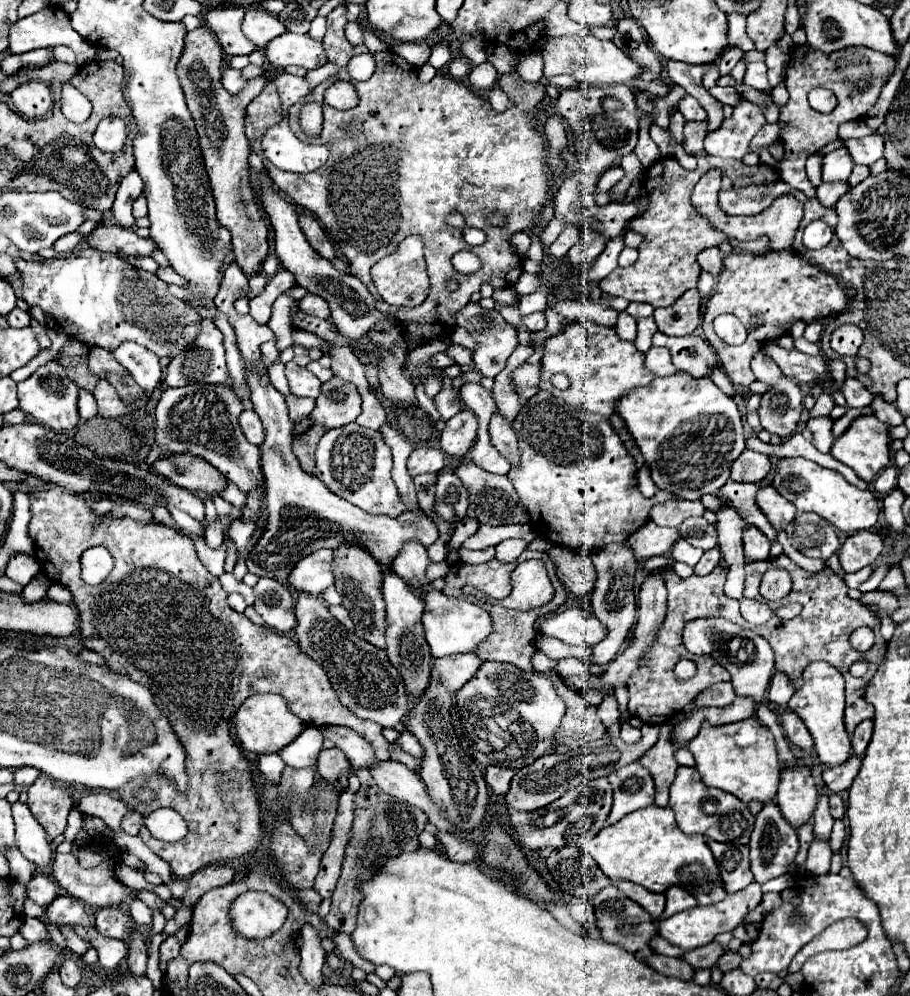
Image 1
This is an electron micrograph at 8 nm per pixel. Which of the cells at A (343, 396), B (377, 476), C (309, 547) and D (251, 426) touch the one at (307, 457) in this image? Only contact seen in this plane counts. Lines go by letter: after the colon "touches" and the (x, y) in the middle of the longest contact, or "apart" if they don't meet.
A: touches (321, 426)
B: touches (315, 450)
C: touches (297, 458)
D: apart

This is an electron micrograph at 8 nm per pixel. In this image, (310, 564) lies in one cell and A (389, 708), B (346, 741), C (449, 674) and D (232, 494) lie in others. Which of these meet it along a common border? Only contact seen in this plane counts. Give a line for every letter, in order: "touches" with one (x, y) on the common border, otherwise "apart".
A: touches (307, 593)
B: apart
C: apart
D: apart

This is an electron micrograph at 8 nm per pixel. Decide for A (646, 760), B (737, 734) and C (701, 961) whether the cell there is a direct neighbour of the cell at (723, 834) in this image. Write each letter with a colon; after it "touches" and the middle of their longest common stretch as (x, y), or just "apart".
A: touches (671, 784)
B: touches (735, 796)
C: apart

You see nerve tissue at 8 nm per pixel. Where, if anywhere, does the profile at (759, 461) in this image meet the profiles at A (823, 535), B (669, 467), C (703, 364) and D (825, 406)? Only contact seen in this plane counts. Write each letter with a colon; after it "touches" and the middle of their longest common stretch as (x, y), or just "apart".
A: apart
B: touches (733, 463)
C: apart
D: apart

